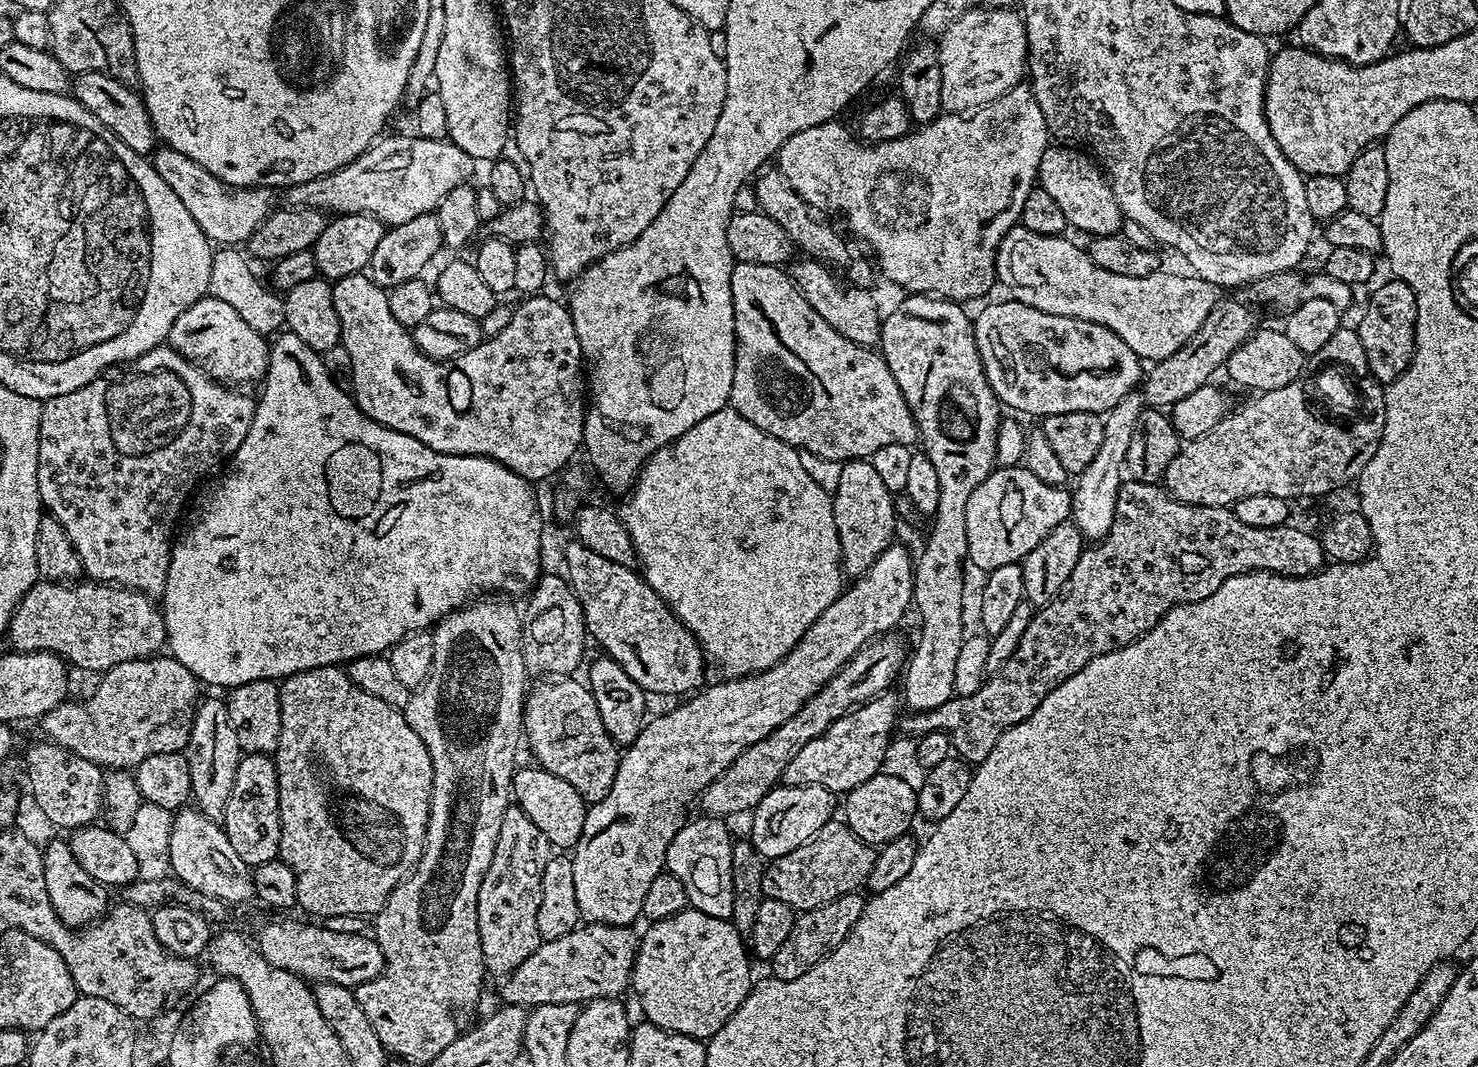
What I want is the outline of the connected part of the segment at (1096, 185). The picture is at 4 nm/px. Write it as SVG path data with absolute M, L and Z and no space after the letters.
M1064 142L1053 143L1042 154L1038 184L1058 202L1073 229L1088 232L1089 237L1115 236L1121 231L1122 213L1114 190L1107 175L1087 151Z

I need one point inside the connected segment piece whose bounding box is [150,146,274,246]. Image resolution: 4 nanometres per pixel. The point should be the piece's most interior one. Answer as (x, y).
(229, 215)

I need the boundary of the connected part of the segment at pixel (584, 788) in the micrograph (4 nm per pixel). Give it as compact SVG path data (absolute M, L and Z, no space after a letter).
M552 678L544 683L548 684L538 685L524 697L522 736L526 748L528 744L539 767L570 782L582 794L585 804L594 805L610 794L621 753L606 734L606 726L602 726L602 714L598 714L587 683L579 684L576 678Z

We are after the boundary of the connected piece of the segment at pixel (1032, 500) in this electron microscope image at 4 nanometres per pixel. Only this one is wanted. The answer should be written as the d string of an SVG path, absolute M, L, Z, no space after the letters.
M1023 466L1015 467L997 467L986 478L986 482L982 482L982 486L978 486L978 490L974 490L974 494L970 494L970 502L966 502L966 542L968 543L968 560L976 568L981 568L981 573L987 574L993 572L998 566L1006 566L1007 564L1020 564L1026 554L1030 554L1030 550L1034 550L1034 546L1038 546L1038 542L1042 542L1042 538L1046 538L1046 534L1050 534L1050 530L1054 530L1054 526L1065 523L1072 514L1072 494L1067 487L1059 484L1047 484L1042 482L1042 478L1034 478L1034 474L1030 474L1030 470Z

